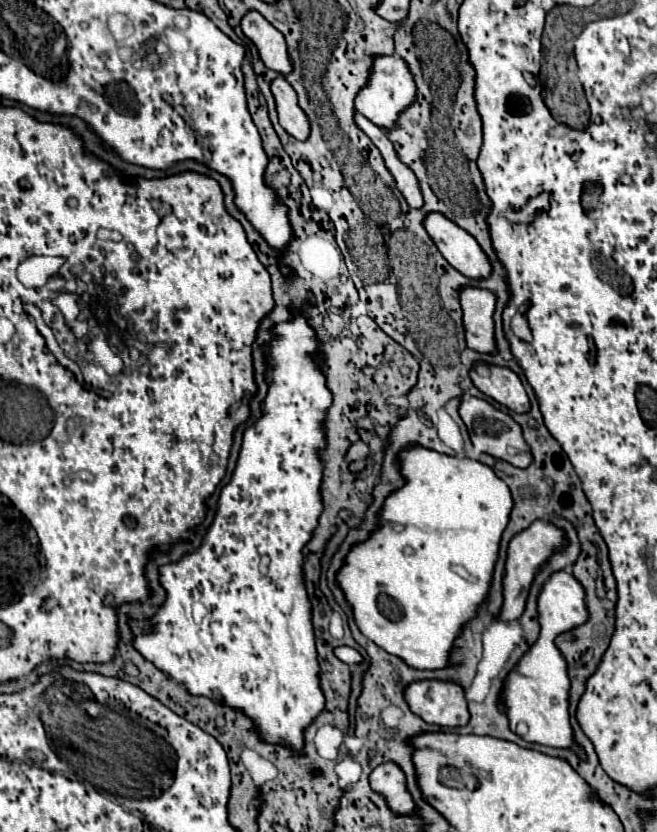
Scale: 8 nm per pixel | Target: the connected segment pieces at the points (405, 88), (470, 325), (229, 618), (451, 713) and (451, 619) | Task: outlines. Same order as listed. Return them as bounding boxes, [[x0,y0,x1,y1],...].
[[356,55,418,131],[460,289,496,353],[128,309,332,755],[404,681,470,725],[338,447,514,669]]

